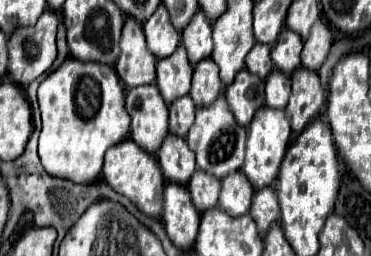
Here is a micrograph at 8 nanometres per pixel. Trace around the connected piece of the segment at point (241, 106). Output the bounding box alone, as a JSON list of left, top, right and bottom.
[226,69,264,127]

